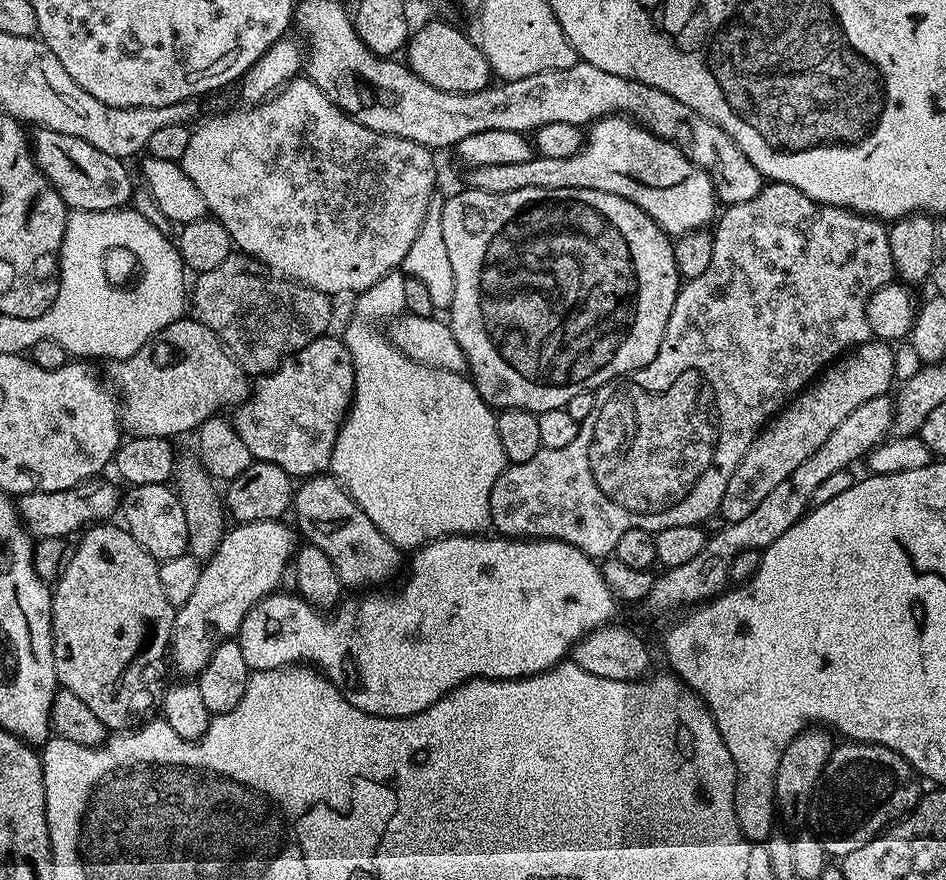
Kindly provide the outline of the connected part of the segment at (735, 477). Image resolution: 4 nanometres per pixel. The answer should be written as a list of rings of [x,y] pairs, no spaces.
[[[875,338],[859,344],[851,354],[845,354],[832,361],[803,392],[792,397],[787,405],[780,409],[767,424],[761,428],[754,442],[742,454],[742,462],[734,470],[726,486],[726,494],[720,507],[719,515],[727,523],[738,522],[755,510],[766,494],[774,490],[785,478],[790,478],[830,434],[853,410],[858,410],[862,402],[870,398],[889,395],[888,387],[894,384],[893,345]]]

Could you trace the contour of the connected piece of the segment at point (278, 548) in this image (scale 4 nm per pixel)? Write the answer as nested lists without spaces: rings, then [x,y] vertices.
[[[283,519],[237,523],[232,526],[236,528],[229,527],[225,531],[222,542],[218,542],[218,550],[214,550],[212,557],[203,561],[198,582],[194,585],[194,594],[190,594],[190,599],[176,609],[176,617],[172,623],[170,660],[171,663],[172,660],[176,663],[177,670],[184,675],[181,677],[199,677],[206,662],[210,662],[210,654],[214,654],[220,643],[239,637],[242,622],[254,605],[281,587],[280,579],[283,578],[284,571],[289,571],[290,561],[298,547],[297,533],[291,527],[288,529],[284,523]]]

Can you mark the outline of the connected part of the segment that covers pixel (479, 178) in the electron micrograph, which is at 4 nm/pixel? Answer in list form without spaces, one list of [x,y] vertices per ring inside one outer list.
[[[604,116],[587,129],[584,145],[578,154],[570,154],[570,158],[546,158],[537,155],[531,160],[514,166],[484,166],[471,169],[467,173],[467,187],[486,190],[490,194],[510,194],[510,190],[526,190],[541,188],[542,190],[566,190],[567,188],[589,188],[602,190],[606,194],[618,194],[634,206],[641,208],[659,228],[669,237],[675,238],[687,232],[699,232],[713,223],[718,212],[716,187],[712,180],[694,162],[687,160],[682,150],[669,140],[655,136],[646,131],[635,120],[621,116]]]

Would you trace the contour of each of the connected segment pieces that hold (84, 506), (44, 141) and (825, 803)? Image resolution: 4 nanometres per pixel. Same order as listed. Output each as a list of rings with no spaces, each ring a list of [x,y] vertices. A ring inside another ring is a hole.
[[[89,482],[79,484],[70,490],[54,490],[53,492],[31,492],[25,496],[19,497],[18,511],[20,519],[23,520],[25,528],[33,537],[39,538],[68,538],[68,535],[79,533],[81,530],[104,521],[117,515],[118,505],[121,503],[122,496],[112,484],[96,484],[100,482]]]
[[[37,127],[31,137],[32,155],[42,174],[58,190],[69,209],[77,212],[97,212],[123,208],[132,196],[132,176],[123,159],[111,157],[84,142],[80,137],[71,137],[44,127]]]
[[[844,742],[841,748],[840,745],[833,747],[830,758],[820,775],[820,781],[816,783],[816,791],[812,793],[812,803],[808,806],[807,823],[810,825],[811,831],[822,842],[824,849],[828,851],[829,857],[836,858],[837,856],[837,858],[843,858],[849,856],[854,850],[858,850],[858,846],[866,846],[866,842],[870,842],[873,838],[879,836],[889,824],[899,820],[902,816],[908,815],[916,807],[916,803],[920,801],[922,795],[922,787],[920,788],[920,784],[922,785],[921,777],[910,766],[910,762],[906,762],[906,758],[902,758],[894,750],[890,750],[881,744]]]

